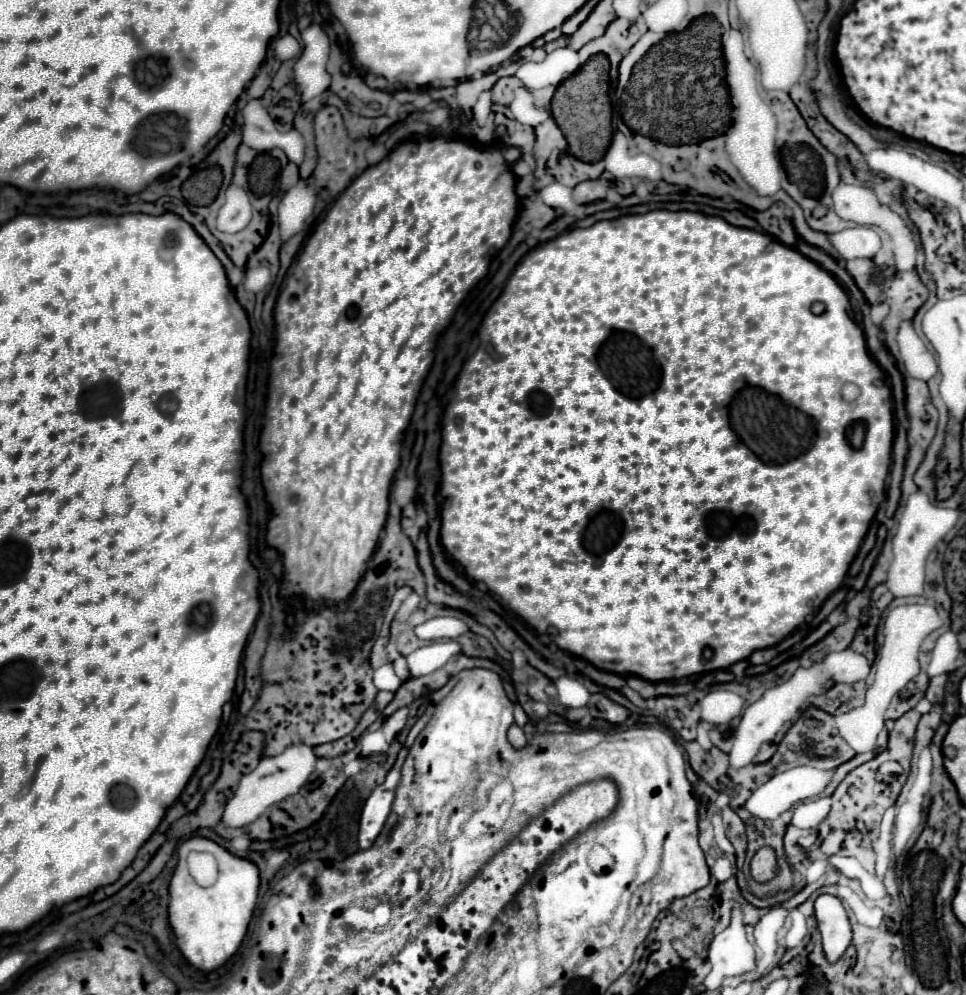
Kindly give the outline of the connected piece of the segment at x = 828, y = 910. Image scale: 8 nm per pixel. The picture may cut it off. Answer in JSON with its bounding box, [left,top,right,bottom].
[815,895,851,963]

